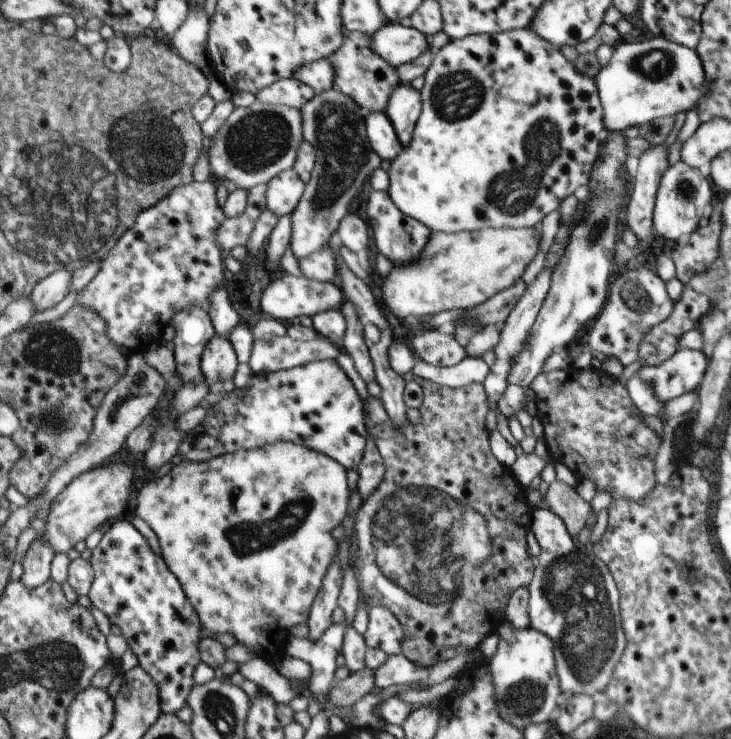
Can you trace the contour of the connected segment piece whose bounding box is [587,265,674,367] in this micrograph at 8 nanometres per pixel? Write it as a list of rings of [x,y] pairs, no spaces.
[[[646,266],[624,268],[610,287],[609,298],[588,336],[587,349],[596,350],[607,357],[616,357],[623,366],[638,358],[642,337],[653,327],[664,322],[673,309],[673,300],[668,294],[664,280]]]

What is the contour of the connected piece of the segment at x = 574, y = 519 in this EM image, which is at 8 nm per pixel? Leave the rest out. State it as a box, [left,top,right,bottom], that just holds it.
[545,480,591,536]

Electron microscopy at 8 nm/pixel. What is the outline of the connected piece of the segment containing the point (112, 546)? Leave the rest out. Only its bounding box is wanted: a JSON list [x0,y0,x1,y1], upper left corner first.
[90,518,204,714]

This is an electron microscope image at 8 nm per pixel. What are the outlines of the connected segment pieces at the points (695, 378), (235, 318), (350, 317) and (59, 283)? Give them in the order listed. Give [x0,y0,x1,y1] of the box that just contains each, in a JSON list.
[[636,349,707,403],[211,286,241,339],[340,299,375,384],[31,271,73,312]]

